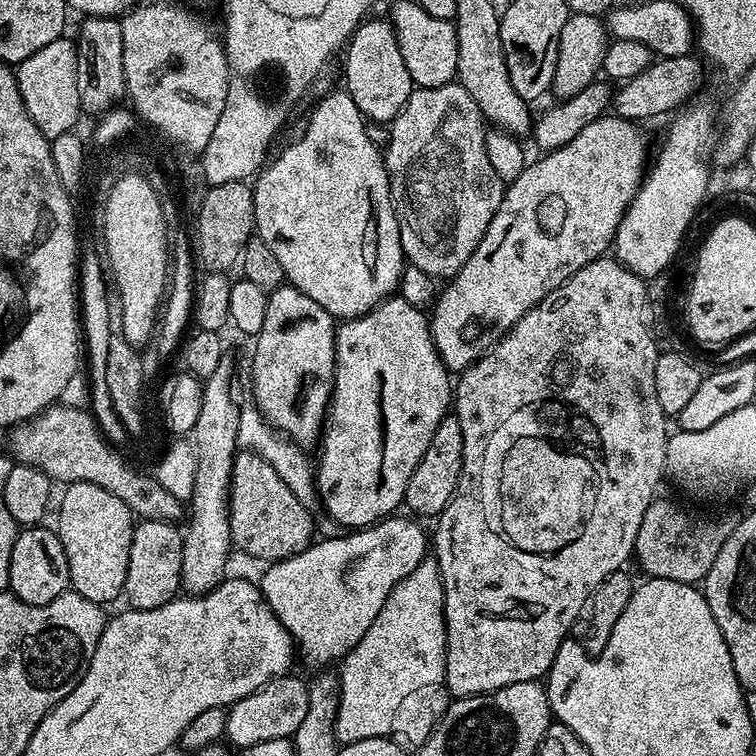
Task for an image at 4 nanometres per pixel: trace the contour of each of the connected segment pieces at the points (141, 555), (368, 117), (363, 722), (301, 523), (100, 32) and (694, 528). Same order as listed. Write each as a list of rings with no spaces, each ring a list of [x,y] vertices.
[[[139,521],[132,531],[130,563],[124,583],[124,598],[127,605],[134,609],[157,609],[175,599],[181,589],[181,562],[183,533],[176,530],[171,521]]]
[[[365,19],[352,34],[346,45],[344,56],[343,87],[354,98],[354,106],[363,114],[365,121],[391,125],[413,90],[410,70],[402,62],[402,50],[398,50],[398,38],[387,19]]]
[[[425,558],[415,570],[406,574],[406,578],[402,578],[402,582],[394,586],[382,610],[378,610],[378,618],[374,618],[370,630],[366,630],[366,634],[362,636],[362,642],[358,642],[358,646],[350,649],[339,665],[340,708],[337,711],[336,722],[339,743],[353,744],[362,742],[362,738],[388,736],[394,712],[401,705],[402,698],[414,690],[421,689],[422,686],[443,681],[447,649],[444,579],[435,559]]]
[[[237,451],[232,467],[232,489],[228,492],[228,513],[233,545],[256,560],[285,560],[306,550],[314,540],[314,516],[278,478],[274,466],[253,452]]]
[[[110,16],[81,19],[80,33],[74,36],[78,62],[78,98],[81,109],[93,118],[112,108],[126,96],[126,74],[122,66],[122,26]]]
[[[653,499],[642,518],[642,526],[638,526],[635,563],[640,563],[641,570],[645,572],[643,575],[653,580],[699,585],[710,566],[714,566],[714,558],[718,558],[718,550],[722,550],[726,538],[732,533],[733,525],[724,520],[707,520],[704,516],[695,516],[672,500],[660,499]]]

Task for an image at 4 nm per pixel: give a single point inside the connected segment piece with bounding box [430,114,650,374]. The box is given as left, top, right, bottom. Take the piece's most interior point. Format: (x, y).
(563, 211)

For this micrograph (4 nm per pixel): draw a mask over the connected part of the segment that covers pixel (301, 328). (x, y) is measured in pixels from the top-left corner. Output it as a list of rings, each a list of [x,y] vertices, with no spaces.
[[[285,286],[283,288],[275,288],[268,293],[268,301],[266,302],[266,322],[262,322],[262,330],[254,338],[256,344],[256,353],[252,356],[252,392],[256,395],[254,400],[255,407],[260,409],[260,413],[264,415],[265,420],[276,429],[277,432],[284,433],[285,436],[296,441],[301,446],[315,445],[321,439],[322,433],[326,428],[326,417],[330,407],[332,398],[332,376],[336,373],[336,329],[337,321],[322,306],[318,306],[318,302],[314,302],[314,298],[306,298],[306,294],[302,294],[302,290]]]

